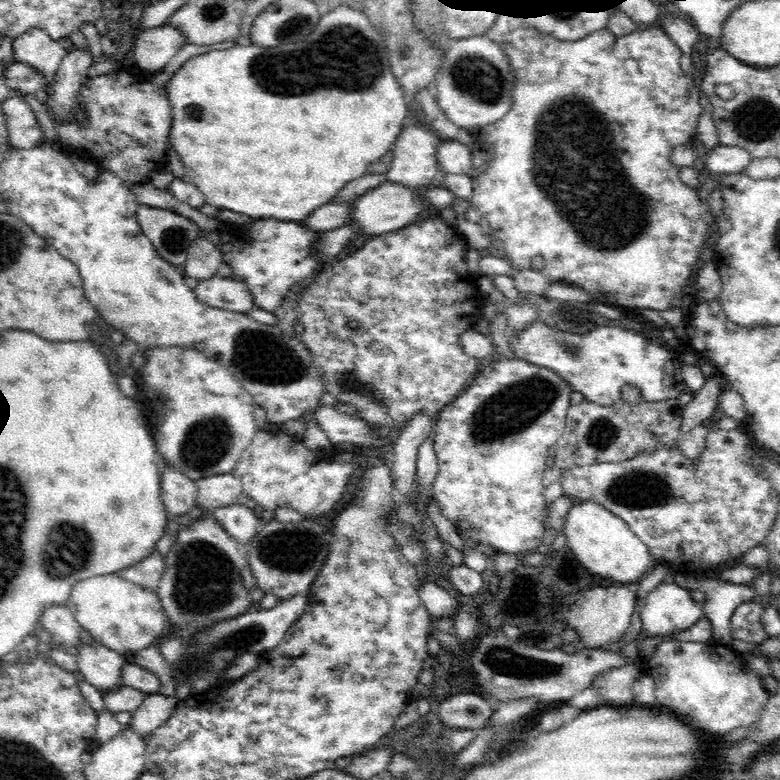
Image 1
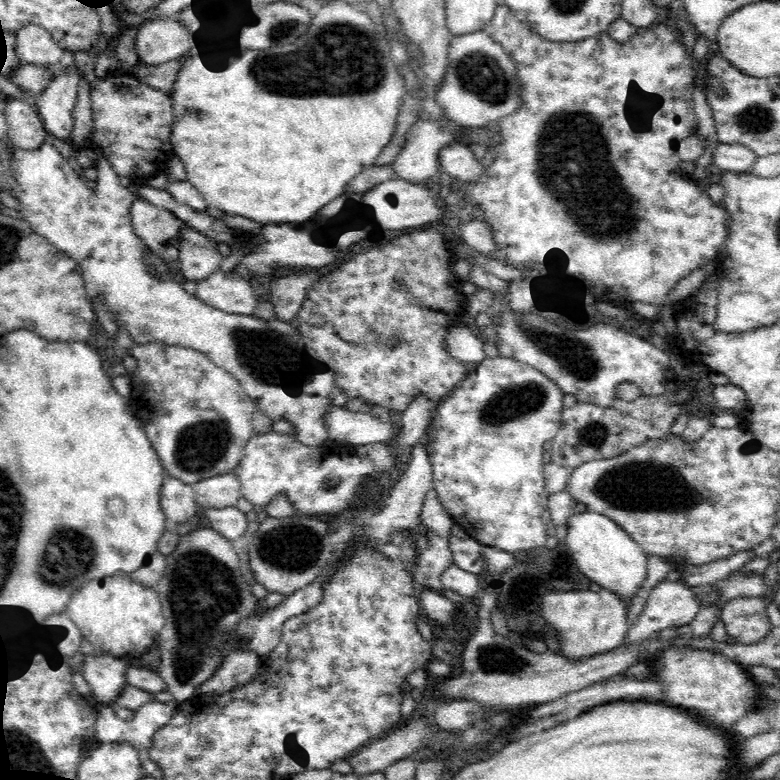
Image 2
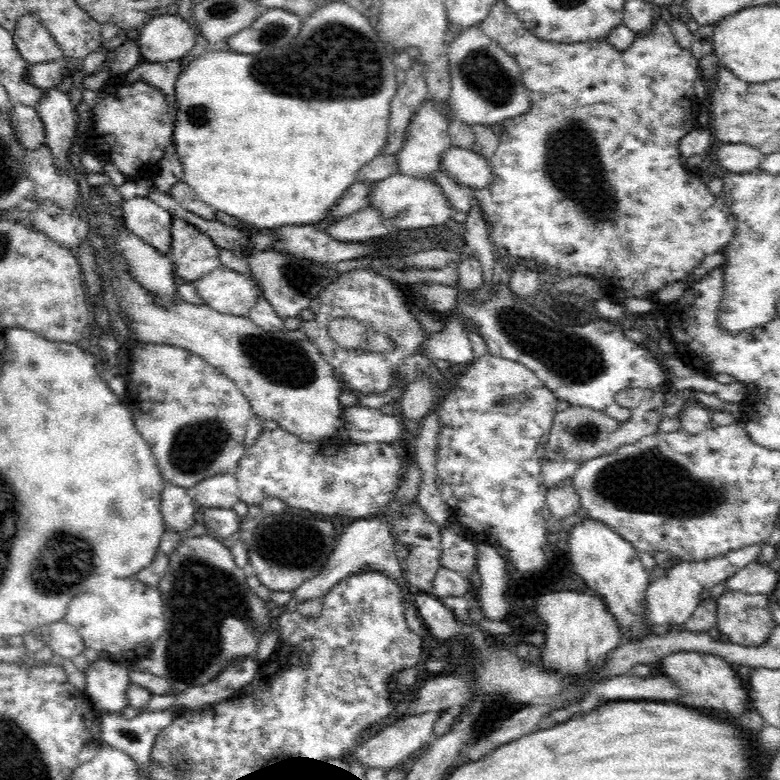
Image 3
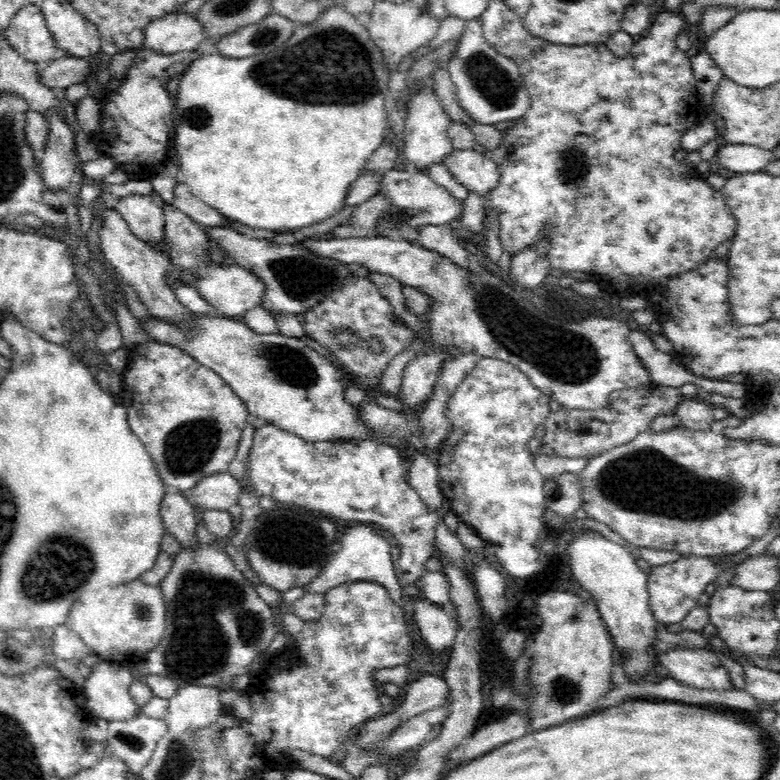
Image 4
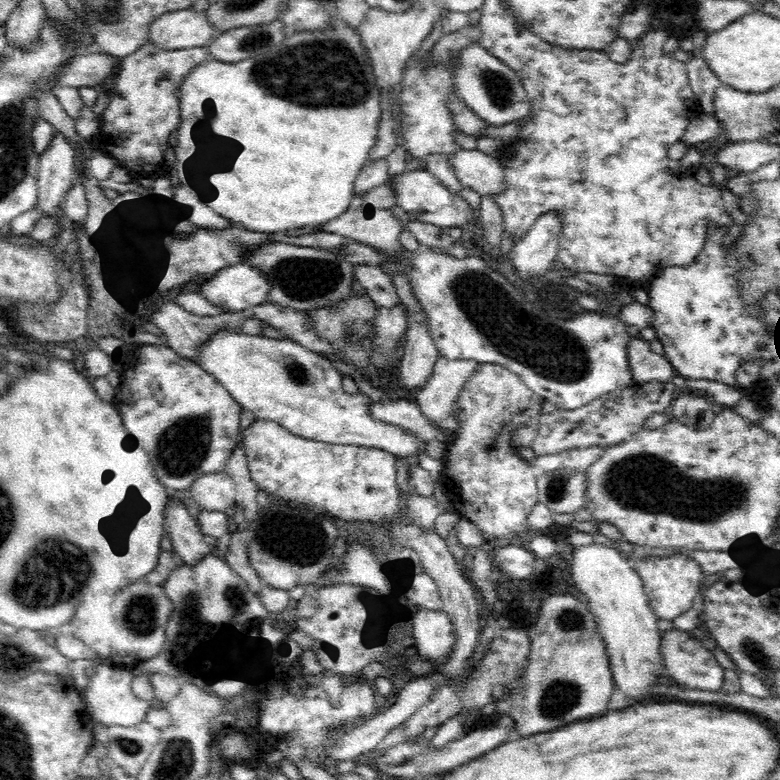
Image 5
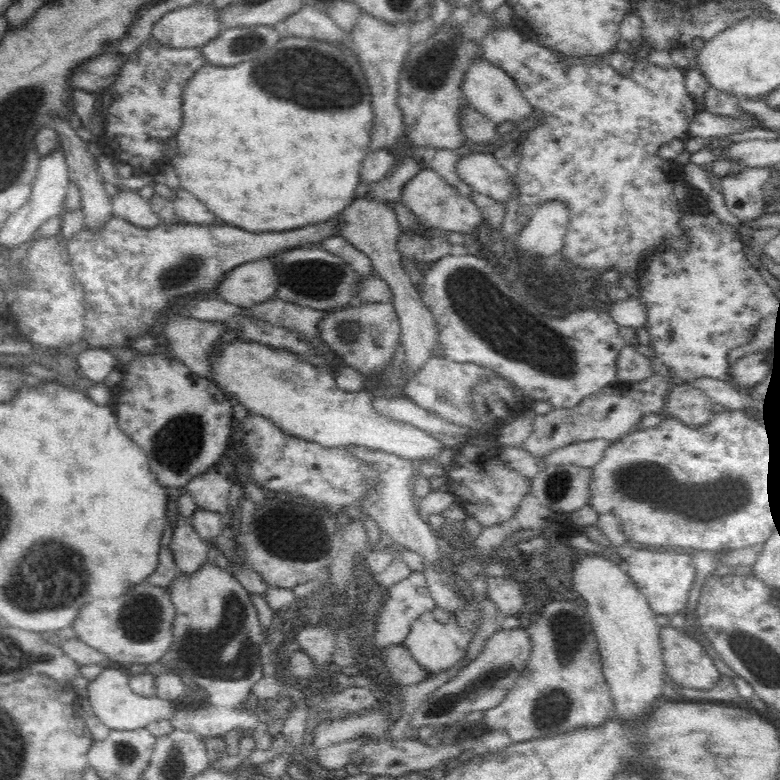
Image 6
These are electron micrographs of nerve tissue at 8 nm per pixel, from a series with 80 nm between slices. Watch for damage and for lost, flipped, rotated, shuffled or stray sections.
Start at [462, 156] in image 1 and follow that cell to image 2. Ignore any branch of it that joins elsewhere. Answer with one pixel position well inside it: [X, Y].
[457, 160]

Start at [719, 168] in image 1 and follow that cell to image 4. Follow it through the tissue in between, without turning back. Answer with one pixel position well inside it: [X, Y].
[738, 158]

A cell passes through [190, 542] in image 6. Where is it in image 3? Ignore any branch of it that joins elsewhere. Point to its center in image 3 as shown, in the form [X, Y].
[179, 512]

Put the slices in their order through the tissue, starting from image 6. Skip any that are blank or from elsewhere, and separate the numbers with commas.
6, 5, 4, 3, 2, 1

